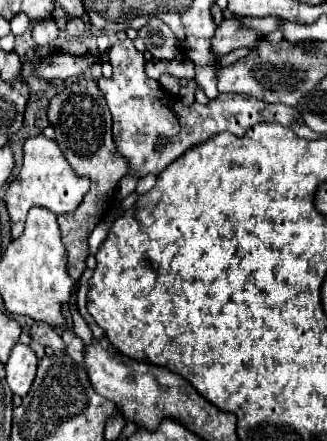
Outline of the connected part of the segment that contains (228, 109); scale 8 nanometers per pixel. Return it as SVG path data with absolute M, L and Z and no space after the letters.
M129 38L119 41L108 51L108 61L114 67L114 75L112 79L98 79L98 87L112 113L114 143L126 157L130 171L136 173L136 179L150 173L158 175L172 161L184 155L188 147L192 149L220 131L230 131L236 137L242 137L256 123L280 123L284 127L302 123L300 113L288 105L268 105L244 95L218 95L208 105L184 105L180 97L164 91L158 81L146 75L146 59L136 51Z

